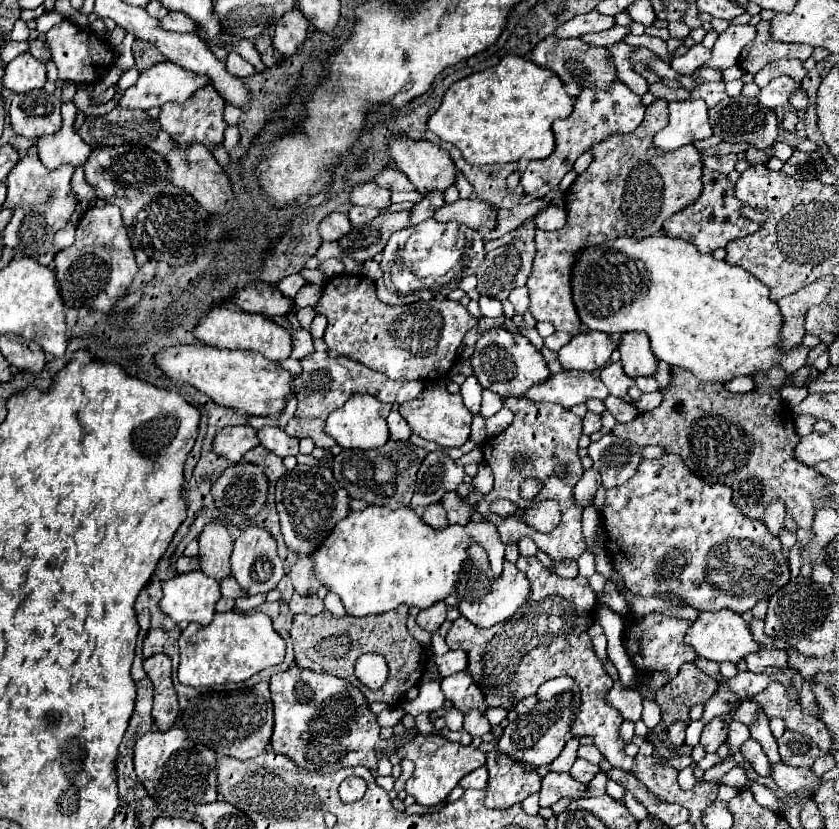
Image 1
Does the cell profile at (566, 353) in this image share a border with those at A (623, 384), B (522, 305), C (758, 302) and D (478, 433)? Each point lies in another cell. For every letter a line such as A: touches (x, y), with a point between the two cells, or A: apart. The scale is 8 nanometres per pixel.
A: touches (602, 367)
B: apart
C: touches (600, 330)
D: apart

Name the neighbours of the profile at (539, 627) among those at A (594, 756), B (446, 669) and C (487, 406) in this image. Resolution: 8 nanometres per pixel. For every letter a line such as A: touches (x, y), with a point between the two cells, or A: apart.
A: touches (599, 751)
B: touches (464, 652)
C: apart

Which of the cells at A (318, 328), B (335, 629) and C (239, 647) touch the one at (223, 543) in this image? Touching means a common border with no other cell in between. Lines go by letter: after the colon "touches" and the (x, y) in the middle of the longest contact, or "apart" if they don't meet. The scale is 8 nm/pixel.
A: apart
B: apart
C: apart

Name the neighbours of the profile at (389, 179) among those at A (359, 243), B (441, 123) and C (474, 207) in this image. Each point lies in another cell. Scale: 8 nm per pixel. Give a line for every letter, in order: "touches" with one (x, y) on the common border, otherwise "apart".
A: apart
B: apart
C: apart

